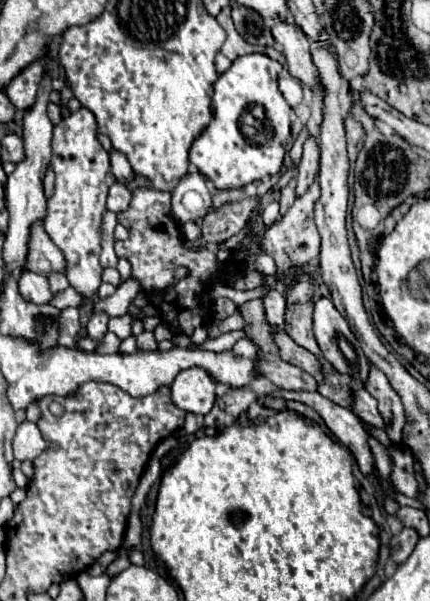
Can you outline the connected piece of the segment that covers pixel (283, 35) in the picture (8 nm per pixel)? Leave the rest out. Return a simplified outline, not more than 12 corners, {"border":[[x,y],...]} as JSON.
{"border":[[273,19],[289,73],[311,89],[323,89],[309,39],[293,21]]}

